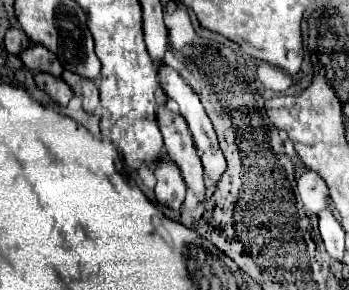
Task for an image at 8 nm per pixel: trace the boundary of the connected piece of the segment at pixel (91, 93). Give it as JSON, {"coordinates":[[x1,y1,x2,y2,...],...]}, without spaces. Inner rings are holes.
{"coordinates":[[64,69,62,79,72,87,74,95,78,95,82,99,82,105,88,113,96,113,98,111,98,87,94,81,88,81,86,77,76,77,76,73]]}

